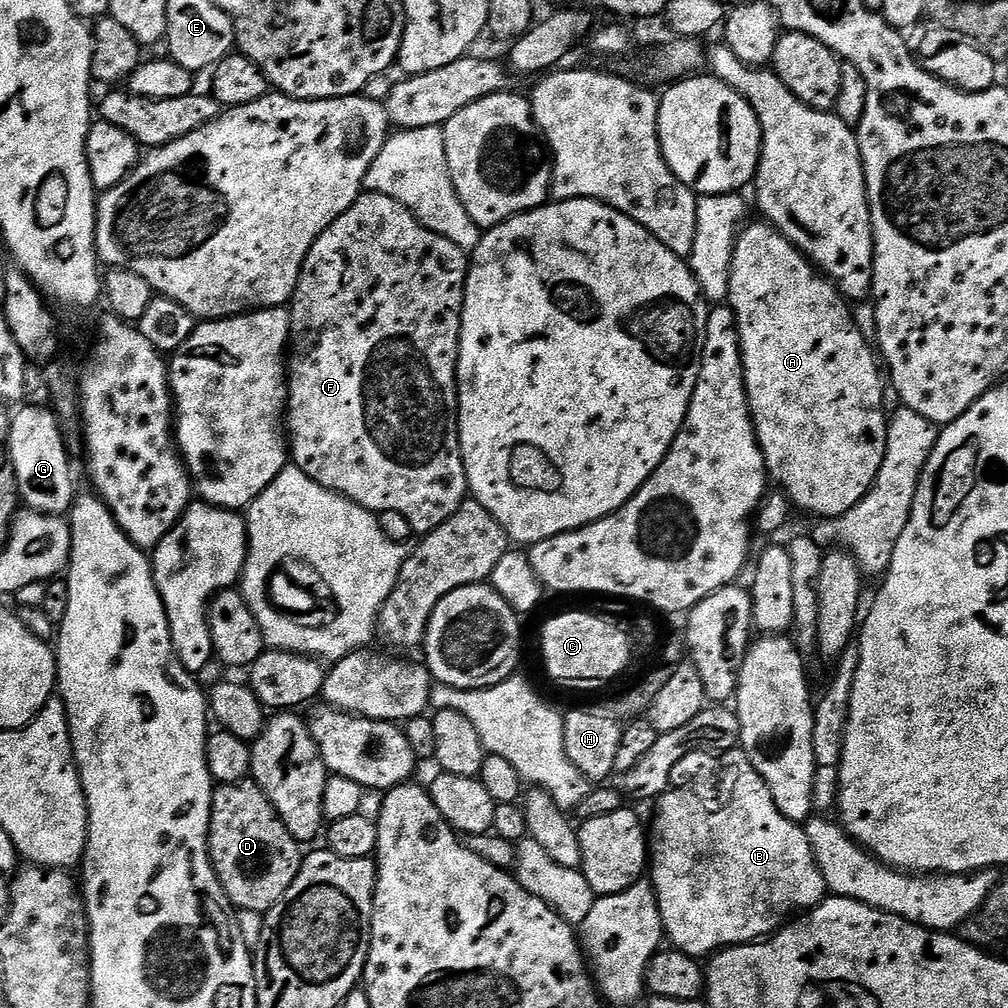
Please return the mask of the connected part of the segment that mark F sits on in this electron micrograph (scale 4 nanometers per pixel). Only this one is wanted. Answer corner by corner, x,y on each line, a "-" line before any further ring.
364,192
314,242
300,271
296,293
290,301
292,330
290,359
286,364
288,406
286,424
290,429
290,460
318,486
353,500
366,511
379,514
394,510
406,514
413,533
427,534
449,520
469,499
468,479
460,453
460,427
456,406
456,361
460,359
460,323
464,309
464,283
468,277
469,257
454,242
434,234
406,206
386,198
386,194

